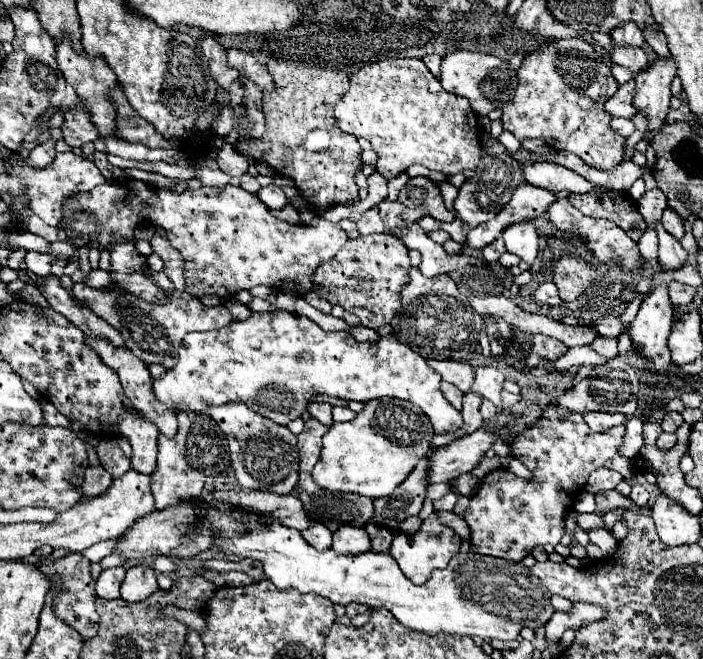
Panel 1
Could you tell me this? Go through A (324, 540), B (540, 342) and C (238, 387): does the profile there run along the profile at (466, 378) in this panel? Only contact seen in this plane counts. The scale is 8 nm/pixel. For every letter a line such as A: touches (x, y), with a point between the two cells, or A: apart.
A: apart
B: apart
C: touches (434, 369)

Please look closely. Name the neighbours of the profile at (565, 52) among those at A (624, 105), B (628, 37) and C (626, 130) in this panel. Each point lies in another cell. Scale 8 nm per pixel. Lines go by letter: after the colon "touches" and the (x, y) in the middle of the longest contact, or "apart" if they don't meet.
A: touches (608, 99)
B: apart
C: touches (615, 131)

